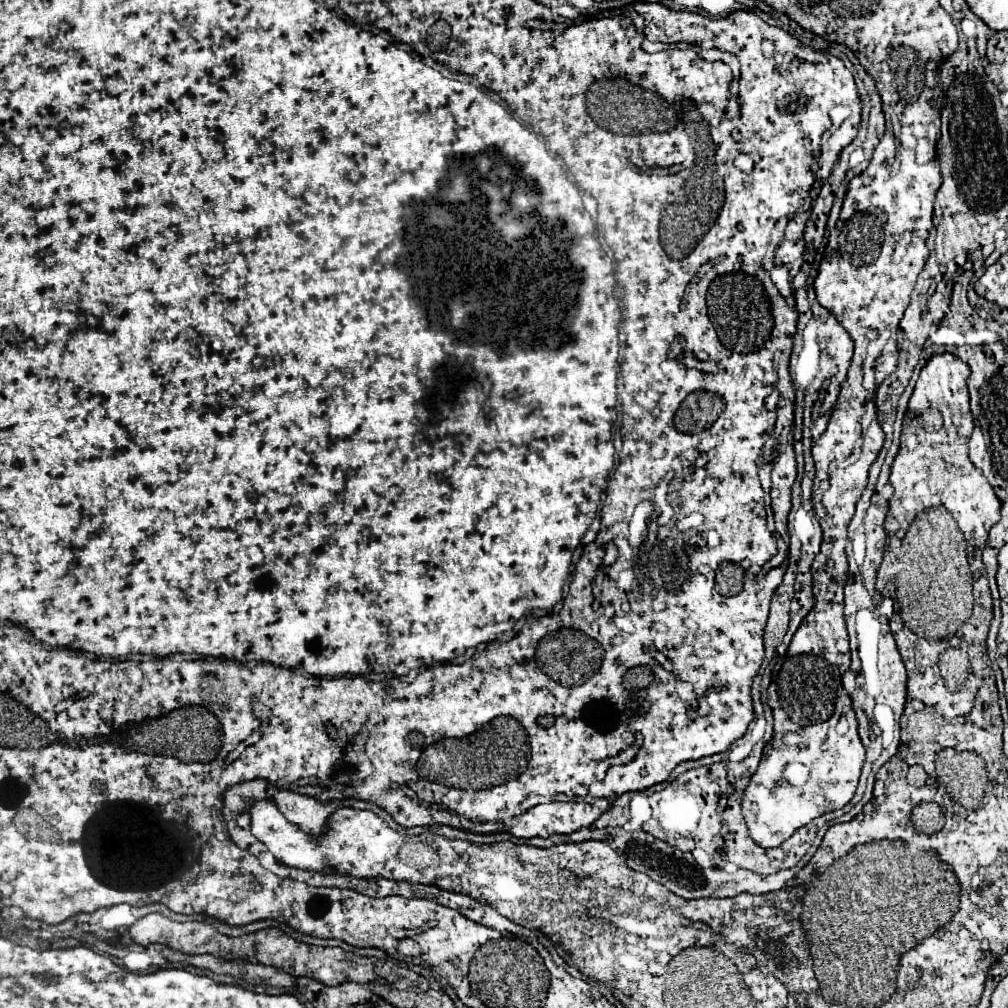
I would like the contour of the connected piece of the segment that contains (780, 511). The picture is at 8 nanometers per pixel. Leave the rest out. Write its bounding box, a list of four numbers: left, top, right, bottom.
[770,435,796,543]

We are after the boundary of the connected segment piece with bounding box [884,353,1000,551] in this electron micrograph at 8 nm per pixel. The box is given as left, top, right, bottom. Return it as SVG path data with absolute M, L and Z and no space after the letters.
M942 353L934 355L920 371L920 377L916 381L914 393L908 401L908 411L910 415L904 417L902 425L902 435L900 435L900 451L892 463L892 473L890 473L890 483L894 487L894 495L890 499L888 515L884 529L888 533L888 541L884 551L896 551L900 549L900 543L904 543L904 535L908 533L908 527L916 515L924 513L930 507L944 507L956 525L960 527L964 535L964 547L968 549L972 543L972 533L974 527L992 527L1000 521L1000 501L996 499L990 483L976 471L972 461L968 459L968 439L972 435L972 413L968 405L968 365L960 361L952 353Z

